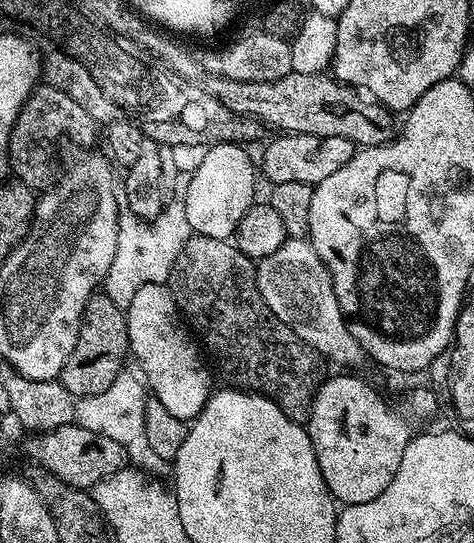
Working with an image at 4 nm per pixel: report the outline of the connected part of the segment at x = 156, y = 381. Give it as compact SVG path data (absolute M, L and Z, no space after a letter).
M152 283L135 289L135 297L131 297L125 311L125 320L130 356L134 360L137 358L142 371L140 374L152 398L163 401L164 407L175 417L186 421L196 419L211 394L210 368L203 358L202 348L195 342L190 328L183 322L183 316L177 310L168 286Z

